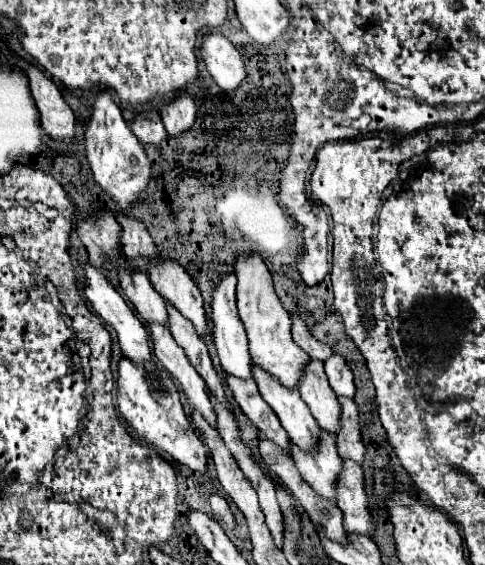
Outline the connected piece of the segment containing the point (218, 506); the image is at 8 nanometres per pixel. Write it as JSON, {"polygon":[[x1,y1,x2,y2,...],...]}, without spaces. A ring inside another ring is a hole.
{"polygon":[[212,494,212,496,210,496,210,504,212,504,212,512,216,514,216,518,218,518,224,526,234,528,234,516,232,516,232,512,230,512,228,502,226,502,222,496]]}

